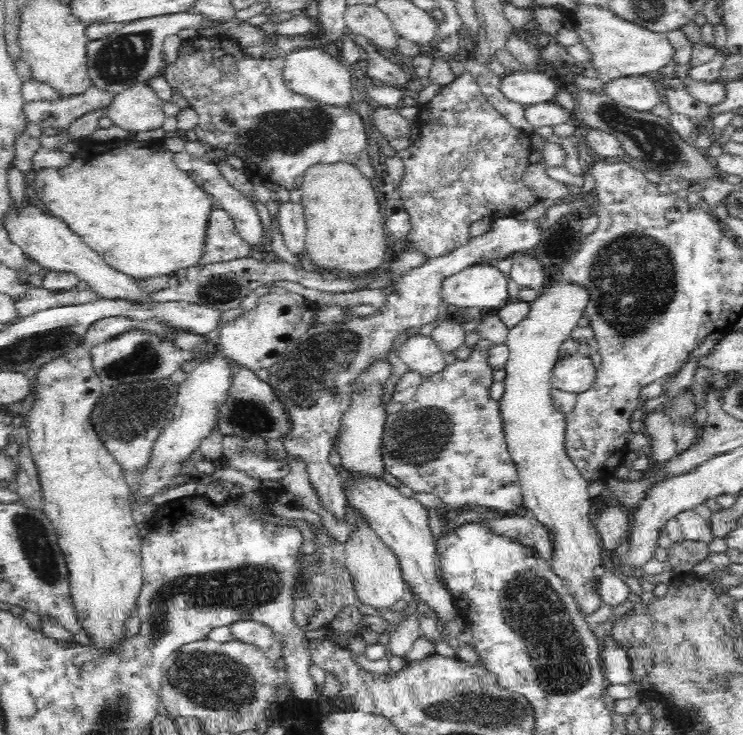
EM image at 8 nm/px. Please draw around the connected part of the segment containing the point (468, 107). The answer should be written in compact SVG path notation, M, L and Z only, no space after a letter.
M465 70L452 84L442 87L428 104L420 106L416 120L420 125L420 140L396 152L403 167L396 195L407 210L412 225L405 250L421 252L427 259L444 256L472 238L469 233L471 222L484 217L515 217L539 201L522 182L525 168L530 165L532 134L514 129L489 104L469 71Z

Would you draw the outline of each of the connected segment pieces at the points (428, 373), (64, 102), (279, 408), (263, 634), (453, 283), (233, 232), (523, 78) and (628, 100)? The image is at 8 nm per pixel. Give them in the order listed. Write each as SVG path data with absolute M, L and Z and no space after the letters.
M414 335L397 350L403 369L417 373L424 380L439 374L446 365L445 353L438 349L432 338Z
M91 88L87 93L70 98L54 100L36 100L24 106L24 112L32 124L40 128L64 128L84 113L94 108L108 108L115 94L98 88Z
M228 360L230 383L224 400L215 406L215 432L222 437L238 437L245 440L256 436L265 440L283 440L292 431L292 419L268 382L260 380L246 366Z
M240 619L230 625L234 637L238 641L258 645L270 660L276 660L283 656L281 646L273 637L271 628L261 622Z
M494 263L474 265L448 275L440 283L440 300L450 308L488 308L494 312L509 300L508 276Z
M213 208L208 215L203 254L195 266L208 266L248 257L251 244L235 229L232 217L221 208Z
M518 70L500 80L500 90L512 102L526 108L534 104L553 101L556 81L547 71L524 72Z
M645 75L609 80L604 84L604 92L616 105L637 112L650 112L664 100L656 87L656 80Z

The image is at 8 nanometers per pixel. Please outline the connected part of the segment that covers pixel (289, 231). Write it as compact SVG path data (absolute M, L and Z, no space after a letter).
M285 201L280 203L277 213L280 232L284 237L286 248L292 254L305 253L306 223L304 209L300 202Z

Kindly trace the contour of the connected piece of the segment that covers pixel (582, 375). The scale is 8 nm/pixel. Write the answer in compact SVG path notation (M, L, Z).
M580 353L560 358L552 372L552 389L579 395L596 381L597 371L590 357Z

